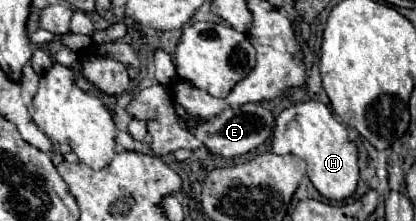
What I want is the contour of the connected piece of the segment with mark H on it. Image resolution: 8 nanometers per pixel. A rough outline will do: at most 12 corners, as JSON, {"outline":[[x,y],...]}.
{"outline":[[319,100],[285,108],[275,154],[297,154],[329,200],[359,182],[359,150]]}

